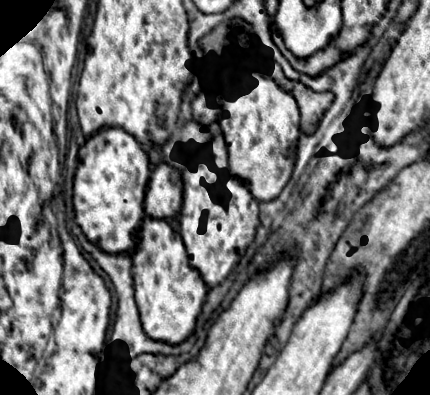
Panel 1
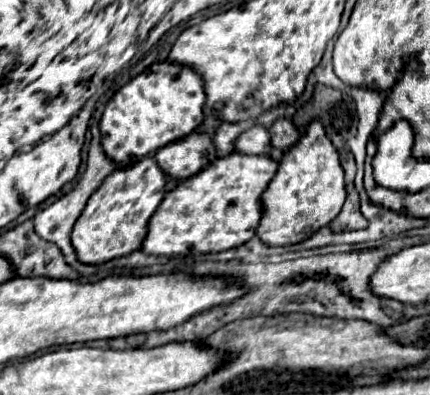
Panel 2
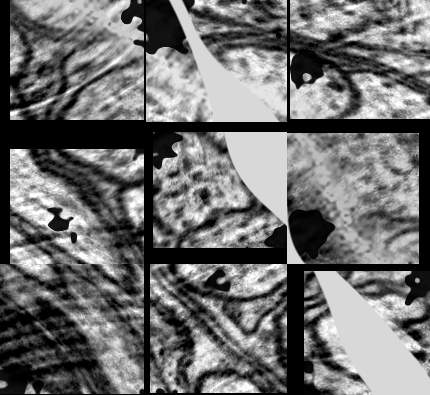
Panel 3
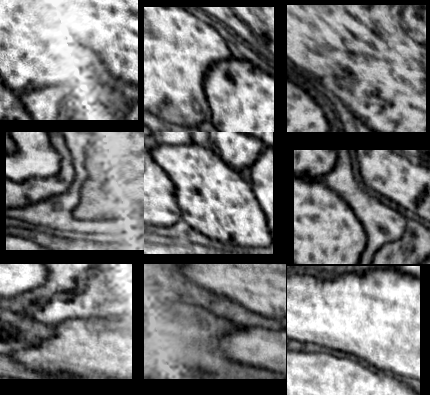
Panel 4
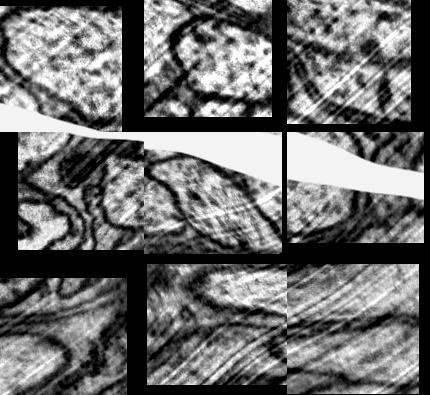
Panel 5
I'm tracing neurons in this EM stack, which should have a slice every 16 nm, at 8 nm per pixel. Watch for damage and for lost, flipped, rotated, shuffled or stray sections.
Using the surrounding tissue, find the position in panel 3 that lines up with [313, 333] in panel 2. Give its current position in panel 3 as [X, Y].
[132, 362]

